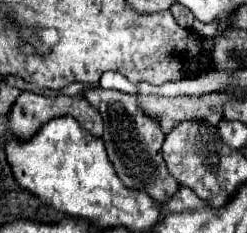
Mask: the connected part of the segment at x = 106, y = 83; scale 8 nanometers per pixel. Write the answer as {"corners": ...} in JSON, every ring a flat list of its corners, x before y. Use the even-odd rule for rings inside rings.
{"corners":[[105,72,101,76,101,82,99,82,101,88,117,88,117,90,123,90,127,94,137,94,137,88,133,82,125,80,125,76,117,74,117,72]]}

